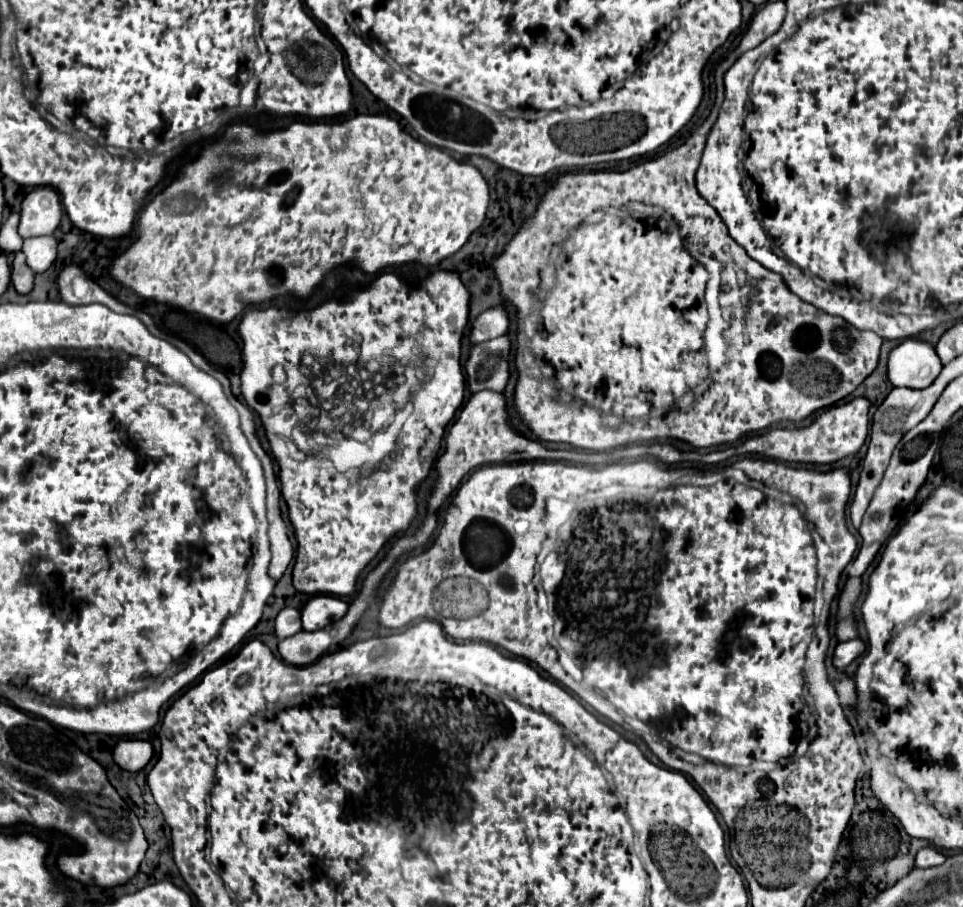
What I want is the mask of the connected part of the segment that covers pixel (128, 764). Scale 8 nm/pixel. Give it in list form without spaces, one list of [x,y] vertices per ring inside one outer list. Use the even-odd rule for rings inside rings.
[[[120,740],[114,748],[114,762],[128,772],[140,772],[152,758],[152,744],[146,740]]]

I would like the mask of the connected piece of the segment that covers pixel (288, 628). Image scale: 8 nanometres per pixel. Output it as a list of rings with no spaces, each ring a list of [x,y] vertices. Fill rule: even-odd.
[[[284,608],[278,612],[276,616],[276,624],[274,624],[274,634],[282,640],[282,638],[288,638],[288,636],[294,636],[302,630],[302,624],[300,624],[300,610],[296,608]]]

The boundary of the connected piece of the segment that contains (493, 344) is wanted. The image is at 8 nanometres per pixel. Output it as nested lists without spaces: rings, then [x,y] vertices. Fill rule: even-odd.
[[[506,336],[474,346],[464,364],[466,388],[472,394],[480,390],[502,392],[508,382],[510,360],[512,360],[512,348]]]

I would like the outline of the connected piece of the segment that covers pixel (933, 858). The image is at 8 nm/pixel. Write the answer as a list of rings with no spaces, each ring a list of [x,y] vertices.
[[[926,846],[926,848],[922,848],[922,850],[918,852],[918,856],[916,856],[916,868],[922,868],[922,870],[934,868],[934,866],[944,864],[944,860],[946,860],[946,858],[944,858],[934,846]]]

